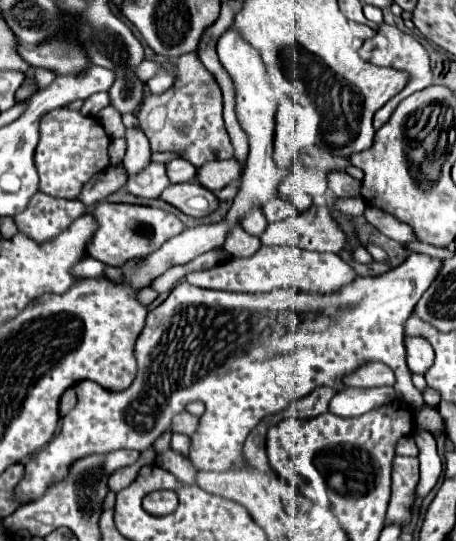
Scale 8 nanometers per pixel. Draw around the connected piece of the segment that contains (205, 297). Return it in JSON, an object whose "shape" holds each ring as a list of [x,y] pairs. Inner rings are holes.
{"shape":[[[412,253],[406,261],[378,277],[356,277],[352,283],[334,293],[304,293],[294,289],[274,289],[268,293],[228,293],[198,289],[186,281],[178,283],[168,299],[148,313],[144,333],[136,341],[138,377],[126,391],[114,393],[98,387],[94,381],[82,381],[76,389],[76,405],[62,417],[62,431],[26,465],[26,475],[16,487],[16,497],[34,501],[46,493],[48,485],[60,481],[70,465],[86,455],[110,453],[116,449],[144,451],[168,427],[176,413],[190,401],[204,401],[206,411],[191,439],[189,459],[198,471],[228,471],[242,467],[242,445],[246,435],[266,417],[284,411],[292,401],[304,397],[320,385],[330,385],[336,391],[344,389],[342,377],[362,363],[382,361],[396,375],[396,395],[412,405],[422,407],[422,395],[412,385],[406,365],[404,323],[414,311],[414,305],[434,281],[440,269],[440,259]]]}

